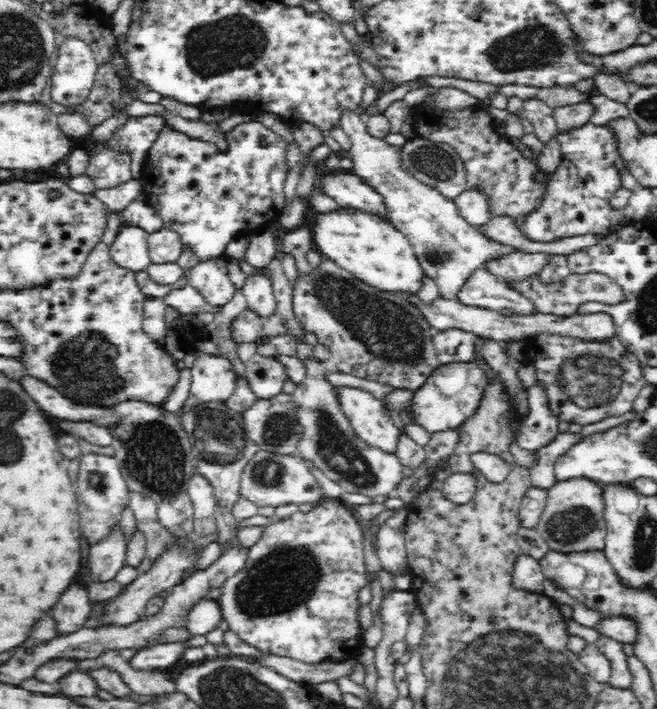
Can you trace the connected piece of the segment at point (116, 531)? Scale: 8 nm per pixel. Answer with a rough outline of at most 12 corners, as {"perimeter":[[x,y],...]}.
{"perimeter":[[117,521],[89,546],[93,580],[112,580],[124,567],[127,542]]}

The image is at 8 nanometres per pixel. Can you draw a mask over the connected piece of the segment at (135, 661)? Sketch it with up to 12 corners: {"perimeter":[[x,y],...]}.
{"perimeter":[[182,643],[138,650],[132,668],[168,668],[181,656]]}

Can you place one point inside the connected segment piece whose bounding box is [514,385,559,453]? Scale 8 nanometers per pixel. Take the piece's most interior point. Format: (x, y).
(539, 428)

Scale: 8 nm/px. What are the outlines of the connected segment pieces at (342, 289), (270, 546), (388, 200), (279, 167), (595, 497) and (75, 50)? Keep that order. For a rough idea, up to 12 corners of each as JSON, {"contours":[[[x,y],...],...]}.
{"contours":[[[325,257],[290,284],[338,370],[414,392],[442,365],[402,295]],[[353,507],[262,527],[218,602],[240,640],[357,656],[371,583]],[[359,112],[339,125],[352,172],[380,194],[439,296],[486,258],[479,234],[454,199],[416,178]],[[257,119],[224,144],[166,126],[140,172],[199,260],[285,207],[286,144]],[[557,480],[535,525],[550,550],[604,548],[607,485]],[[67,37],[58,49],[50,95],[67,109],[90,93],[94,51]]]}

